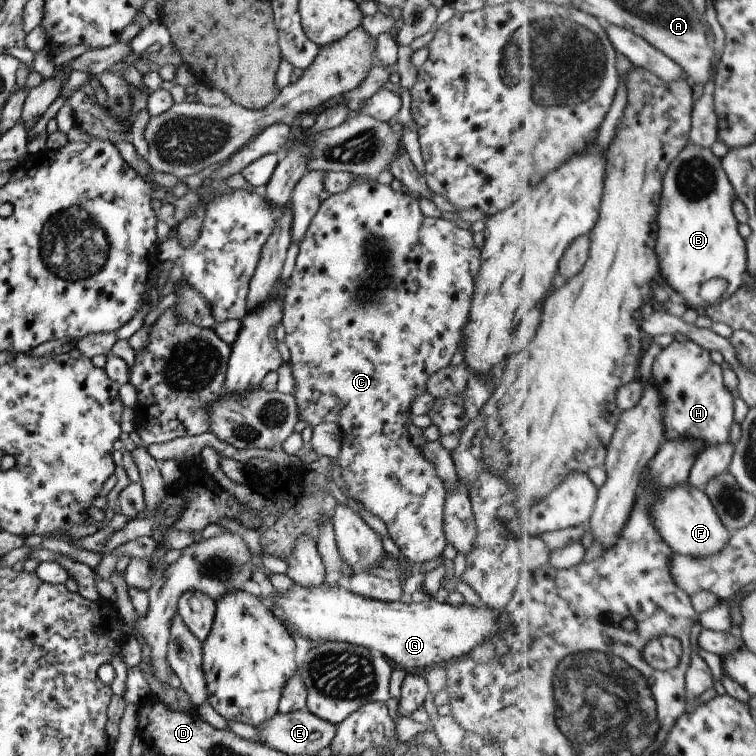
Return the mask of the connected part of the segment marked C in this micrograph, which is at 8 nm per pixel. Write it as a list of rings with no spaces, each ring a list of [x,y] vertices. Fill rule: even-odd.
[[[355,175],[355,182],[347,188],[347,190],[343,190],[343,192],[339,192],[337,194],[329,195],[329,197],[322,202],[320,202],[319,206],[317,207],[317,212],[313,214],[313,218],[311,218],[309,222],[309,226],[307,226],[307,230],[303,238],[301,238],[300,242],[298,243],[298,252],[295,258],[295,263],[293,270],[290,274],[288,281],[286,282],[284,293],[282,294],[282,309],[281,312],[283,316],[281,317],[281,324],[284,327],[284,338],[283,343],[287,347],[289,351],[289,363],[291,370],[291,378],[294,381],[294,391],[291,396],[294,398],[296,404],[296,411],[297,411],[297,418],[305,422],[305,426],[309,426],[310,428],[314,427],[315,425],[321,423],[335,423],[339,427],[340,432],[340,442],[339,442],[339,452],[337,452],[337,464],[339,465],[340,476],[342,481],[345,485],[345,490],[348,497],[355,500],[358,504],[363,504],[363,508],[371,514],[371,516],[375,516],[385,524],[385,528],[393,542],[399,548],[403,557],[409,561],[410,563],[418,563],[419,566],[422,564],[424,565],[431,565],[434,563],[435,560],[441,555],[443,552],[443,548],[445,548],[445,538],[443,538],[443,531],[442,531],[442,512],[444,507],[444,500],[446,497],[446,491],[443,489],[442,481],[439,479],[439,476],[435,473],[435,468],[433,464],[431,464],[421,453],[421,448],[413,445],[413,440],[410,439],[409,436],[409,428],[406,423],[411,421],[410,417],[410,404],[414,400],[416,396],[420,396],[425,392],[425,384],[427,378],[433,372],[437,372],[437,370],[441,370],[441,368],[445,368],[445,366],[449,365],[451,362],[451,356],[455,354],[455,350],[461,341],[461,328],[465,326],[465,320],[467,320],[467,316],[469,314],[469,300],[471,300],[471,296],[473,294],[473,286],[474,280],[477,276],[477,272],[480,267],[480,249],[474,246],[472,233],[463,228],[459,228],[458,225],[455,223],[443,220],[443,219],[434,219],[433,217],[424,216],[419,208],[417,207],[418,200],[407,193],[403,193],[402,191],[393,191],[391,187],[387,184],[380,184],[377,180],[369,180],[365,176],[358,176]]]

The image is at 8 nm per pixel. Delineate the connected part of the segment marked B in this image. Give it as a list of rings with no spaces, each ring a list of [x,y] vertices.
[[[690,141],[680,154],[672,159],[665,177],[665,200],[661,200],[661,236],[657,252],[661,256],[661,272],[664,273],[666,286],[679,294],[686,307],[692,309],[708,308],[701,296],[701,286],[711,278],[723,278],[728,284],[727,294],[735,294],[744,284],[748,272],[748,242],[741,238],[737,226],[739,222],[733,212],[736,189],[725,172],[722,158],[713,154],[711,147]]]

